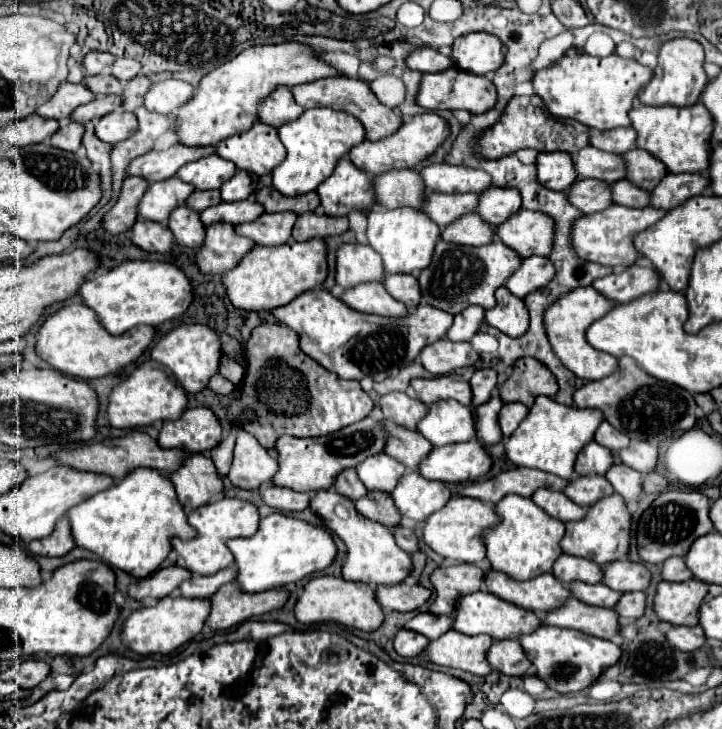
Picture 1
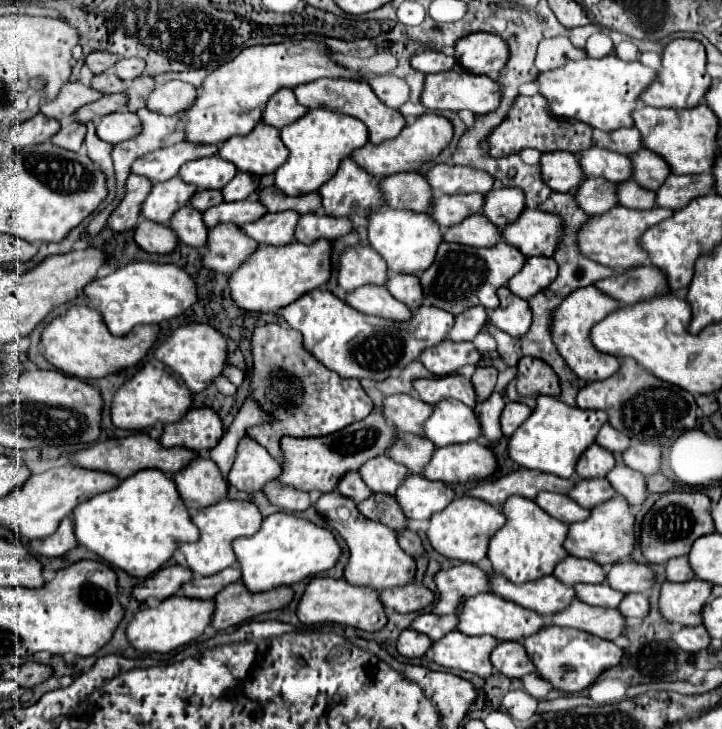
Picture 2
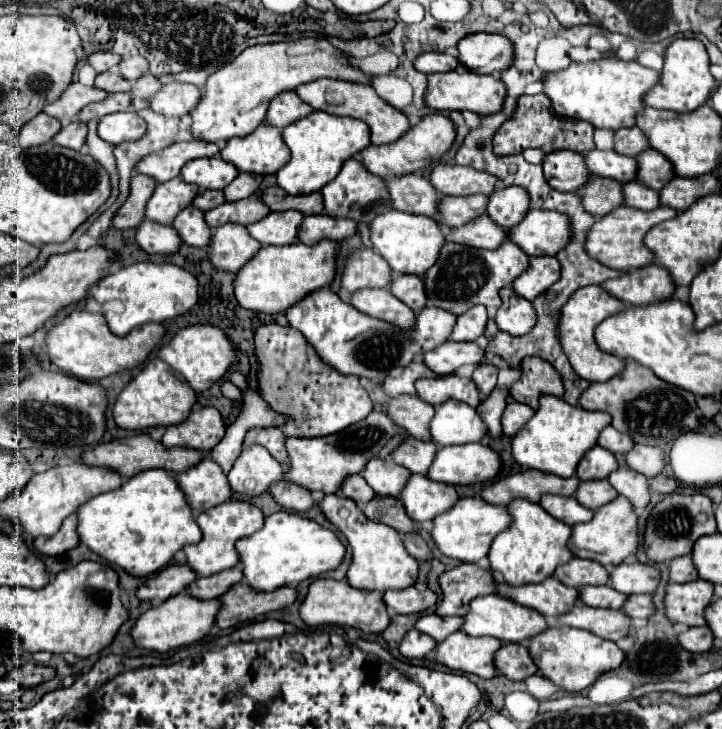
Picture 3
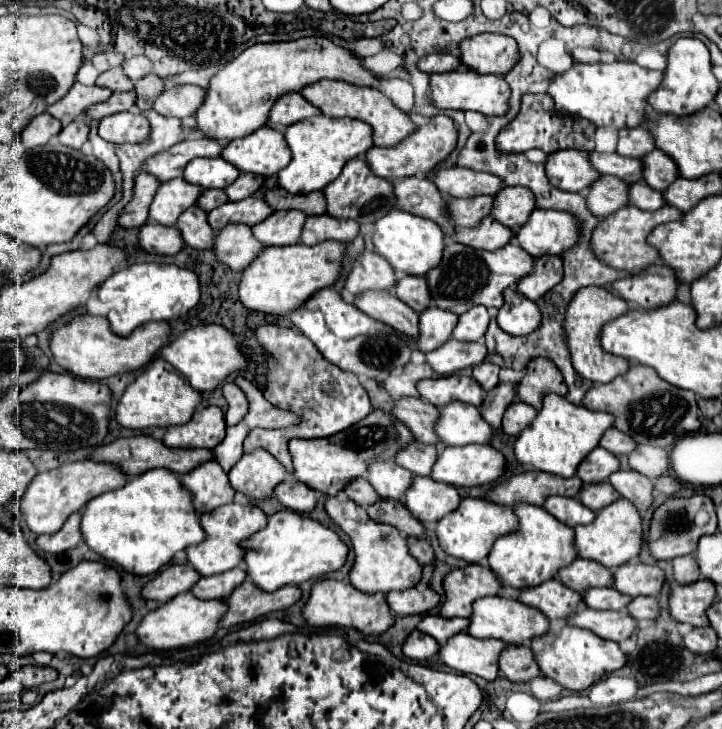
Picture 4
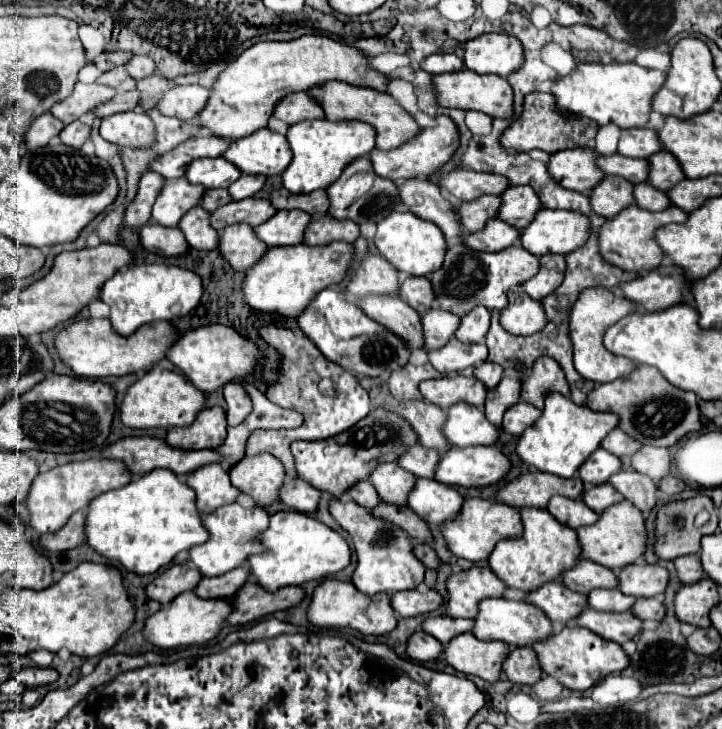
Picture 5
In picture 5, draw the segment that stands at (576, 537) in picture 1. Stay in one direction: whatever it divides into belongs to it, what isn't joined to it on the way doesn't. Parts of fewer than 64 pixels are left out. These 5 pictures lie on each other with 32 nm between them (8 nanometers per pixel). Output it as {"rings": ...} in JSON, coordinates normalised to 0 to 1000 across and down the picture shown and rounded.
{"rings":[[[861,686],[859,691],[839,697],[825,719],[801,724],[801,741],[806,746],[806,765],[814,765],[825,774],[842,776],[845,782],[856,785],[867,774],[878,774],[884,765],[892,763],[898,746],[898,730],[889,702],[870,686]]]}

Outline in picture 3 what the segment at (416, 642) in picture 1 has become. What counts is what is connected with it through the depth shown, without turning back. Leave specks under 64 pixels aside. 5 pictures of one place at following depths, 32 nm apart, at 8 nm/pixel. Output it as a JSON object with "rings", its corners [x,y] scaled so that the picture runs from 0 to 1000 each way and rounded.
{"rings":[[[568,864],[554,881],[554,894],[562,903],[590,903],[596,894],[601,894],[601,889],[604,889],[604,878],[598,878],[598,872],[590,872],[579,864]]]}

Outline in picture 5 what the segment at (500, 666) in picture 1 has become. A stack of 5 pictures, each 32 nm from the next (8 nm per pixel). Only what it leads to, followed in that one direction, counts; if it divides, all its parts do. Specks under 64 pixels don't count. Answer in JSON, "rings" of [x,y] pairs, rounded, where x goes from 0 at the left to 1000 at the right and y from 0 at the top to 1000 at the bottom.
{"rings":[[[715,889],[698,908],[698,925],[712,938],[740,941],[751,930],[751,916],[745,911],[742,894],[737,889]]]}

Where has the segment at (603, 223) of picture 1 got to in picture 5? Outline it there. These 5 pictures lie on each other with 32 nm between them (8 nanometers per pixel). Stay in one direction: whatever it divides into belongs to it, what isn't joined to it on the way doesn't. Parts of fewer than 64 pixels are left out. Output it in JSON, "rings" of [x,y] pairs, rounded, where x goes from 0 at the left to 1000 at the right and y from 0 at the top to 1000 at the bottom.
{"rings":[[[873,283],[867,288],[861,288],[856,296],[839,302],[839,307],[834,310],[831,316],[831,348],[848,359],[848,362],[856,362],[856,368],[864,368],[870,373],[881,373],[881,376],[895,376],[906,368],[911,368],[922,348],[920,343],[911,337],[906,321],[911,313],[922,310],[922,307],[945,307],[950,305],[953,294],[936,283],[920,288],[920,291],[900,291],[900,288],[892,288],[892,285],[884,285],[884,283]]]}

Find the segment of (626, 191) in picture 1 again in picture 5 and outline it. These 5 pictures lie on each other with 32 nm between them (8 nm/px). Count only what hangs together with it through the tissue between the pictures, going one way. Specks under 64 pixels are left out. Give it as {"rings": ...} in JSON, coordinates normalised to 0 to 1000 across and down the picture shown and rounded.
{"rings":[[[889,250],[889,252],[881,252],[878,258],[878,272],[881,272],[881,280],[892,288],[922,288],[931,283],[931,277],[925,274],[922,263],[911,261],[911,258],[903,258],[903,252],[898,250]]]}

